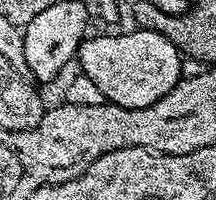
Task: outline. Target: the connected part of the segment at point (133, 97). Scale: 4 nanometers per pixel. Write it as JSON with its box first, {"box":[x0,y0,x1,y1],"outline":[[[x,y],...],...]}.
{"box":[77,29,182,109],"outline":[[[142,29],[132,30],[132,35],[95,35],[84,38],[79,45],[77,56],[77,67],[82,74],[89,77],[89,81],[97,84],[97,89],[101,89],[104,100],[109,103],[115,103],[118,107],[125,109],[145,109],[165,93],[169,93],[178,85],[182,73],[182,58],[179,50],[161,33],[153,33]]]}

